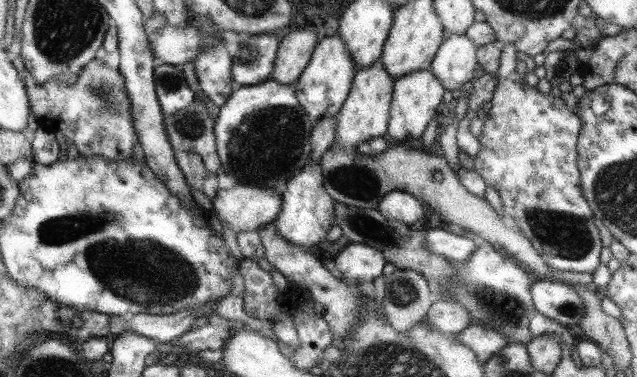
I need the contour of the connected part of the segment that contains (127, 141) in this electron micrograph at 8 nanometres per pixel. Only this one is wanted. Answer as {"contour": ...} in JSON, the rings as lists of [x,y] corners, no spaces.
{"contour":[[[98,57],[91,59],[77,74],[75,82],[49,80],[37,86],[29,72],[23,73],[31,111],[39,119],[40,127],[51,133],[61,133],[71,141],[83,157],[97,155],[103,159],[119,161],[132,159],[133,143],[137,134],[131,121],[129,98],[119,78],[118,69],[109,69]]]}

